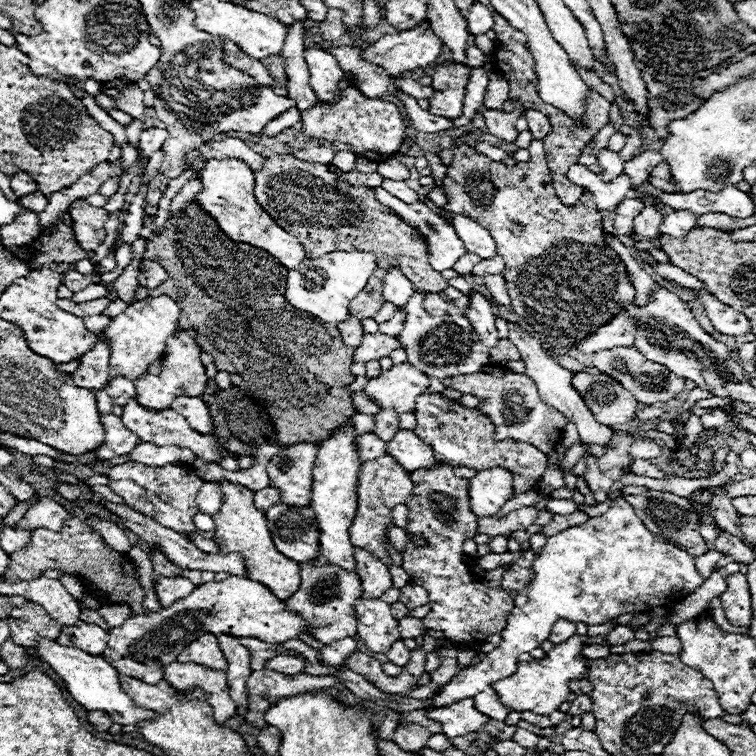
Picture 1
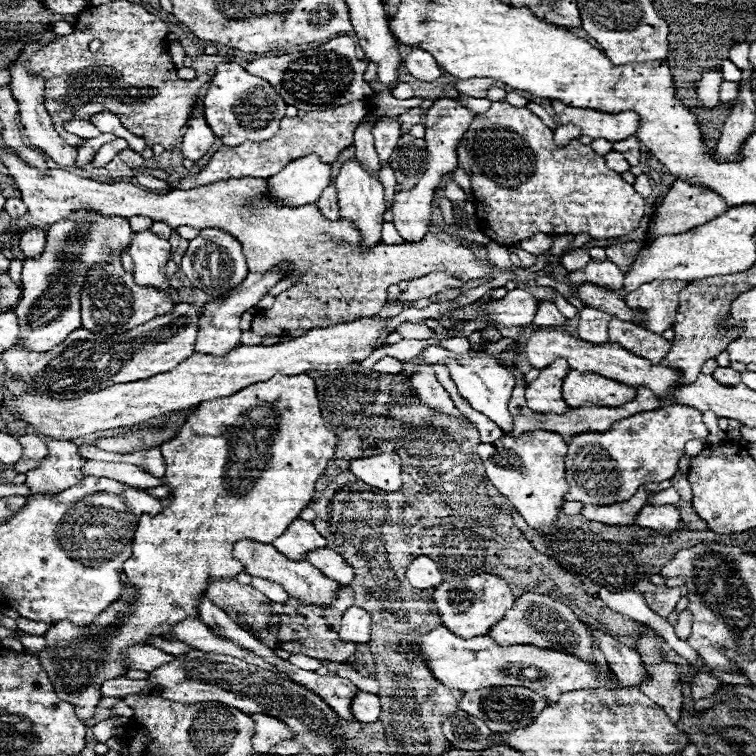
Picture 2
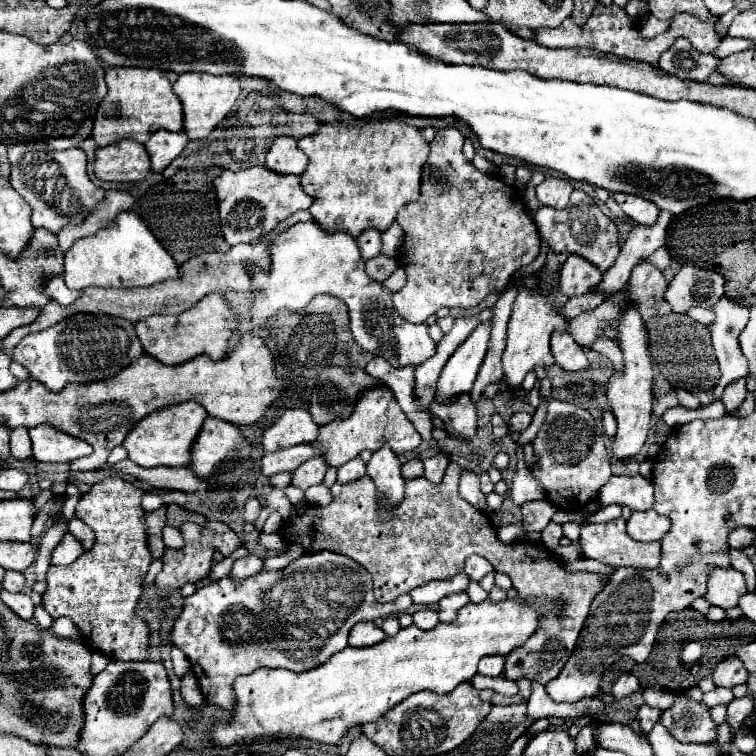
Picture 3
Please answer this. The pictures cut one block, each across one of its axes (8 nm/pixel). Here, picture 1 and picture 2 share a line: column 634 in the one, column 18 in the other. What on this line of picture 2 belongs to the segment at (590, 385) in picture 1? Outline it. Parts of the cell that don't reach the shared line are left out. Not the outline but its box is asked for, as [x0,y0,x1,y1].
[2,318,386,440]

